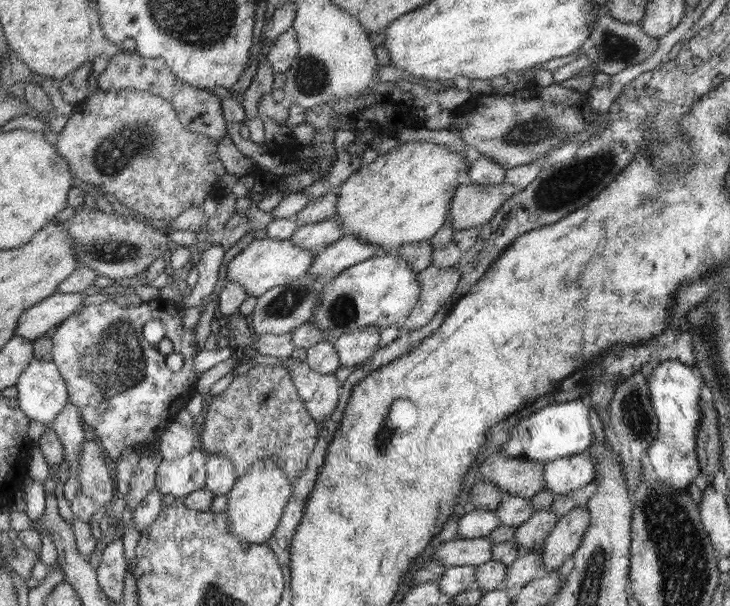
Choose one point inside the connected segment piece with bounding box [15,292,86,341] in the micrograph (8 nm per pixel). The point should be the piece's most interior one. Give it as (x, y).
(55, 309)

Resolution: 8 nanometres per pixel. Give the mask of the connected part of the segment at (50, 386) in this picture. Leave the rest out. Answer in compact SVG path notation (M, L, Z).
M34 356L15 385L20 408L29 417L48 426L70 400L67 381L55 361Z

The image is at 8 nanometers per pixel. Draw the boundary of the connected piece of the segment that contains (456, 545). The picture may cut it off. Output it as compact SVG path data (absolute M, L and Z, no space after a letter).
M487 537L477 539L452 539L439 544L433 552L432 560L445 567L478 566L492 561L493 543Z

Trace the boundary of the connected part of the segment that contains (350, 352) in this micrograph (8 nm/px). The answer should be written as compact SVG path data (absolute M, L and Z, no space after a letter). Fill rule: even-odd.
M365 326L350 334L342 334L332 340L339 356L341 366L360 366L372 357L380 340L382 328Z

